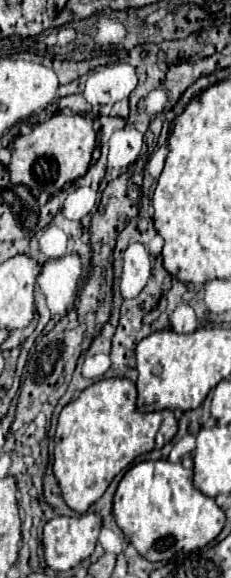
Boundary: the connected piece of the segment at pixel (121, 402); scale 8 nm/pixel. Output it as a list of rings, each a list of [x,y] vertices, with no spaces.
[[[108,378],[94,382],[86,390],[80,392],[76,400],[72,400],[58,418],[56,438],[54,438],[54,476],[60,484],[62,496],[66,504],[76,512],[86,512],[108,488],[116,474],[128,468],[134,458],[150,452],[156,448],[156,436],[164,436],[164,444],[170,442],[178,432],[178,422],[172,410],[156,412],[156,414],[142,414],[136,410],[136,384],[128,378]]]

